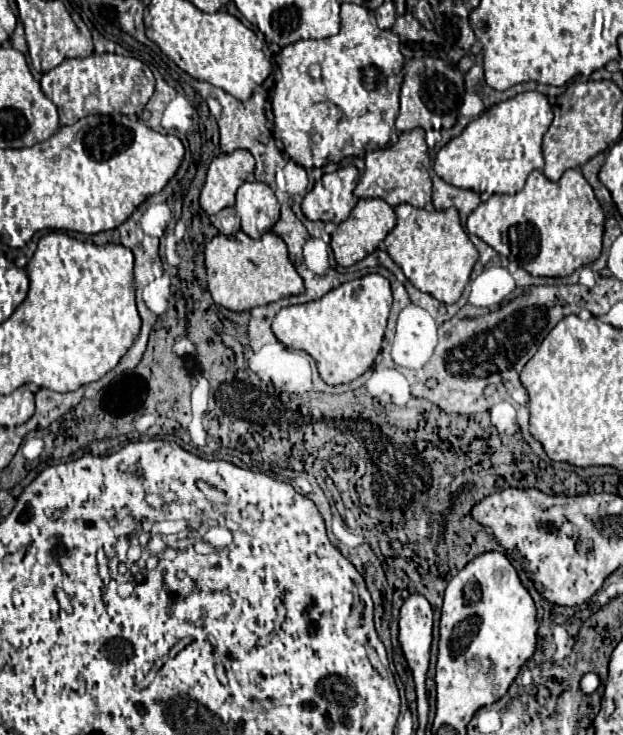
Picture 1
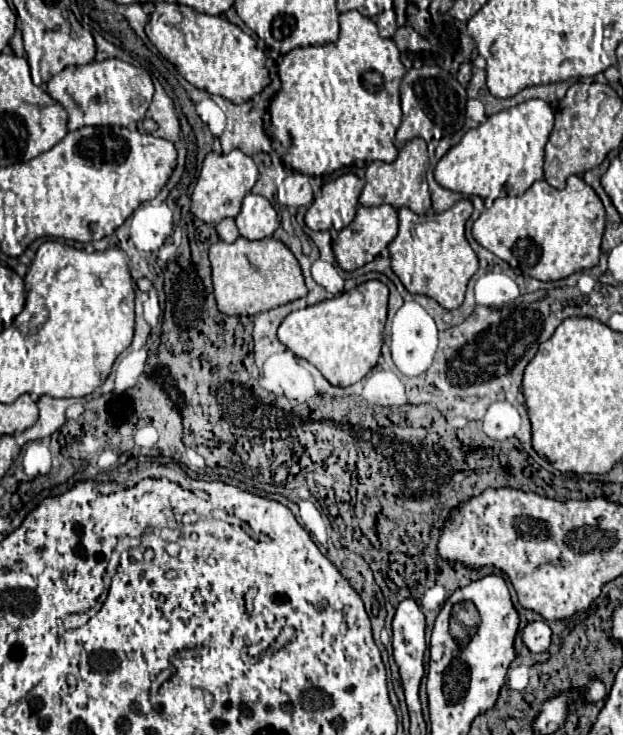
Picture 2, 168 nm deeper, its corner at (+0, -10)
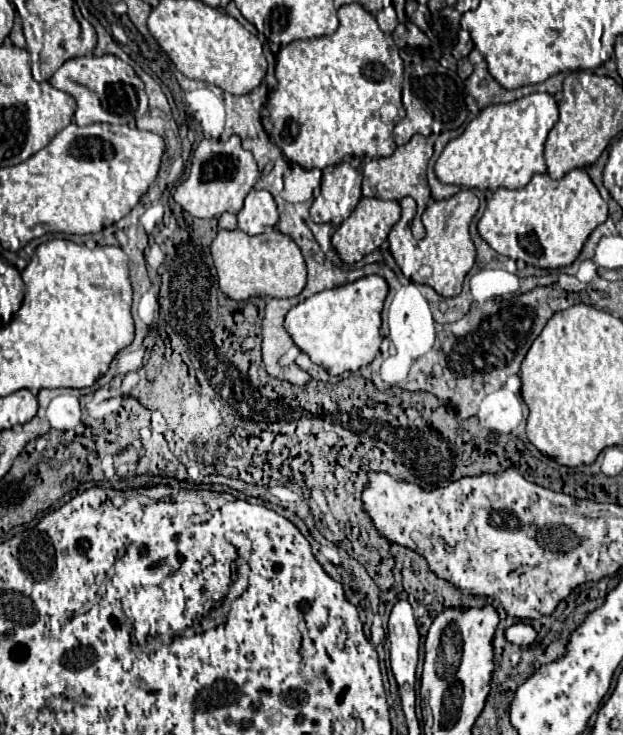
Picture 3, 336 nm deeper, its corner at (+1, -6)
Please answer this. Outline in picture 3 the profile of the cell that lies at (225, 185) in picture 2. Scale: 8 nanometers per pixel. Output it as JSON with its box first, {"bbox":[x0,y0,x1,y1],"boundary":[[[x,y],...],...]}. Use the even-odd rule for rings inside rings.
{"bbox":[175,136,259,218],"boundary":[[[231,136],[227,142],[201,140],[191,156],[189,178],[175,190],[175,202],[195,218],[219,218],[225,212],[237,214],[243,208],[245,196],[259,180],[259,170],[253,154],[241,148],[239,136]]]}

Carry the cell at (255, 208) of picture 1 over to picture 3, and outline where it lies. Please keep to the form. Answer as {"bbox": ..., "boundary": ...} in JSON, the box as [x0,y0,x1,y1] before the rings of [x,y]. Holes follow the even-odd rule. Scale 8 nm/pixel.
{"bbox":[237,190,279,236],"boundary":[[[251,190],[245,198],[243,210],[237,214],[239,228],[251,236],[263,234],[279,220],[277,204],[267,190]]]}

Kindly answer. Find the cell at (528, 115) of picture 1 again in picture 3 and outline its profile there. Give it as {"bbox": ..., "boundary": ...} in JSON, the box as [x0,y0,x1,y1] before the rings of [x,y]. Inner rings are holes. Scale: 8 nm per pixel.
{"bbox":[435,94,557,192],"boundary":[[[531,94],[509,104],[483,108],[479,116],[469,122],[465,132],[445,146],[435,164],[435,174],[443,184],[457,184],[463,188],[495,192],[507,186],[509,190],[519,190],[531,176],[545,172],[543,146],[557,116],[557,102],[551,94]]]}

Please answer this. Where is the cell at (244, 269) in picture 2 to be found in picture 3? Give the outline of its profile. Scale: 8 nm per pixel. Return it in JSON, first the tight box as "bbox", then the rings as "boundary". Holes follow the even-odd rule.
{"bbox":[211,230,305,300],"boundary":[[[219,230],[211,244],[211,256],[215,262],[219,288],[231,300],[247,300],[253,296],[291,298],[299,296],[305,288],[305,260],[299,246],[279,230],[249,236],[243,230]]]}

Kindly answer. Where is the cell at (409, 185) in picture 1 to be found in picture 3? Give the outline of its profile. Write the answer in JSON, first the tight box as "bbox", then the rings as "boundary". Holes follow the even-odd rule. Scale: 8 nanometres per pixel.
{"bbox":[363,134,433,239],"boundary":[[[415,134],[407,144],[397,146],[397,150],[387,158],[373,158],[363,166],[363,196],[367,198],[381,198],[381,200],[403,200],[405,196],[411,196],[417,202],[417,213],[411,225],[411,231],[415,239],[425,237],[425,228],[421,216],[431,200],[429,186],[427,186],[427,162],[433,155],[433,146],[427,138],[421,134]]]}

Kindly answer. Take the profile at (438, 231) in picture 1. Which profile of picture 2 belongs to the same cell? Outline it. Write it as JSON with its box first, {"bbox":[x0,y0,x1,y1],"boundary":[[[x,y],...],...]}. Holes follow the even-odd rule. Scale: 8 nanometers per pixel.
{"bbox":[388,198,478,310],"boundary":[[[462,198],[446,212],[432,216],[418,216],[410,208],[400,208],[398,234],[390,242],[388,252],[394,274],[410,294],[430,296],[446,310],[454,310],[464,302],[466,284],[478,270],[478,258],[464,236],[464,224],[472,210],[470,198]]]}

